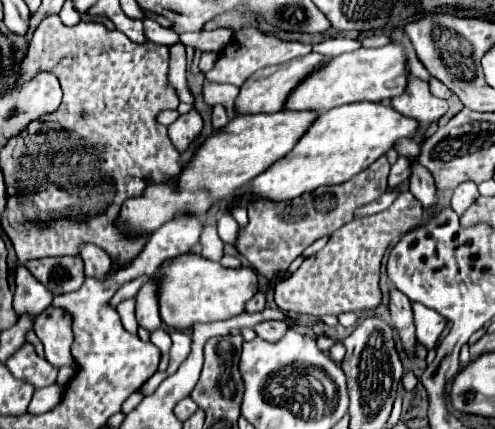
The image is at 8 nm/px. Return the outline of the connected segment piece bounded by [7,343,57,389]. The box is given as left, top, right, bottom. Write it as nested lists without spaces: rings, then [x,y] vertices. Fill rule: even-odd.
[[[25,343],[15,355],[11,355],[7,359],[7,369],[11,371],[11,375],[15,379],[27,381],[35,389],[53,385],[57,379],[57,369],[51,363],[47,363],[45,359],[37,357],[35,349],[29,343]]]

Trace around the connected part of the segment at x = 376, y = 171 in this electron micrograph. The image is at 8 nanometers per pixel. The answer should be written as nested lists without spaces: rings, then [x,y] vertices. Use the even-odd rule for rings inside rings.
[[[381,155],[367,171],[355,175],[347,183],[339,183],[333,187],[319,187],[313,193],[295,197],[291,201],[253,201],[249,209],[249,225],[239,231],[237,249],[247,257],[249,265],[267,279],[276,273],[285,271],[291,261],[295,261],[301,251],[321,237],[329,237],[333,231],[341,229],[345,223],[355,219],[355,211],[363,205],[377,201],[383,195],[383,185],[387,191],[387,175],[389,161]]]

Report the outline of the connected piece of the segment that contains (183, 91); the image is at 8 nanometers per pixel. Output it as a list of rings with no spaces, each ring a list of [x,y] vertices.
[[[173,45],[171,47],[171,65],[169,65],[169,75],[171,75],[171,85],[177,89],[177,95],[183,103],[189,103],[193,105],[195,103],[195,97],[191,95],[189,91],[189,85],[187,85],[187,61],[185,61],[185,51],[175,51],[177,47],[183,49],[183,45]]]

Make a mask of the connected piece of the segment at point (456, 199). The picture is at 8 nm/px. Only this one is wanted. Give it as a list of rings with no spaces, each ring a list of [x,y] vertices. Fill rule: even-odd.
[[[463,181],[455,193],[453,193],[453,199],[451,199],[451,207],[455,209],[455,213],[463,213],[471,203],[475,203],[475,199],[479,197],[479,191],[477,191],[477,185],[471,183],[471,181]]]

